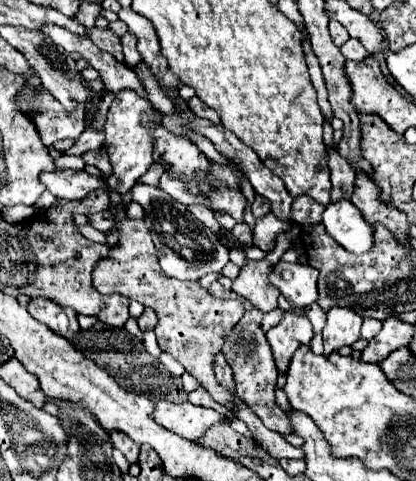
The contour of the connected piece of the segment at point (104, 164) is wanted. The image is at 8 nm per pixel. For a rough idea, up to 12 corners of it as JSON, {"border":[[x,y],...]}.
{"border":[[104,147],[80,155],[86,165],[102,171],[102,179],[108,179],[112,165]]}

